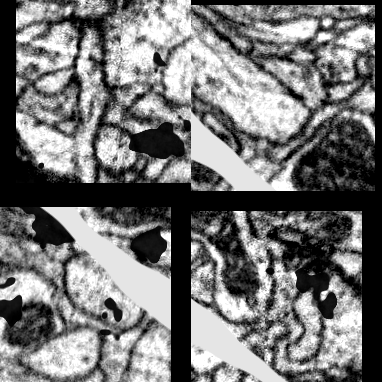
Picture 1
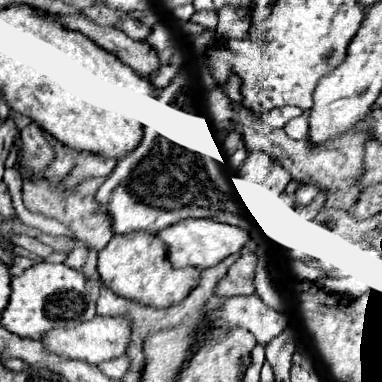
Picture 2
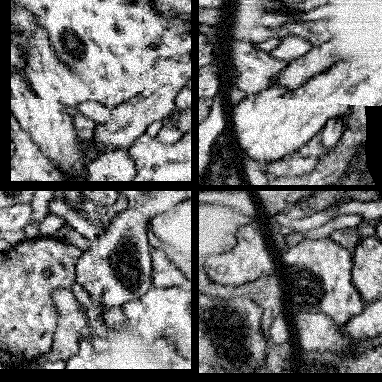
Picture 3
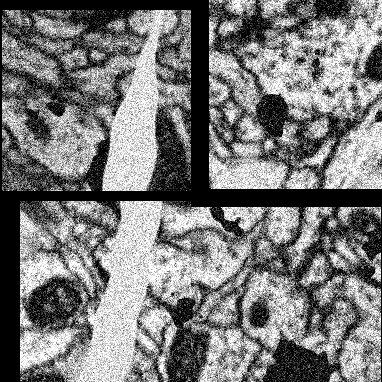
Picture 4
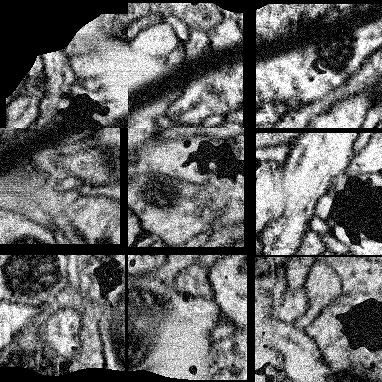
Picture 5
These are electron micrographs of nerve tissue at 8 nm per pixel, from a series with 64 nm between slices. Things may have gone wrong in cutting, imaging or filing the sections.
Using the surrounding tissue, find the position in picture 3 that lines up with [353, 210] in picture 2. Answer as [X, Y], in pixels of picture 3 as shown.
[0, 196]

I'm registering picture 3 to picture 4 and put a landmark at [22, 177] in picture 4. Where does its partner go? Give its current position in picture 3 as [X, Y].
[314, 166]

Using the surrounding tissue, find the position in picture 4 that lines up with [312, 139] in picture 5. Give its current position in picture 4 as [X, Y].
[348, 148]

